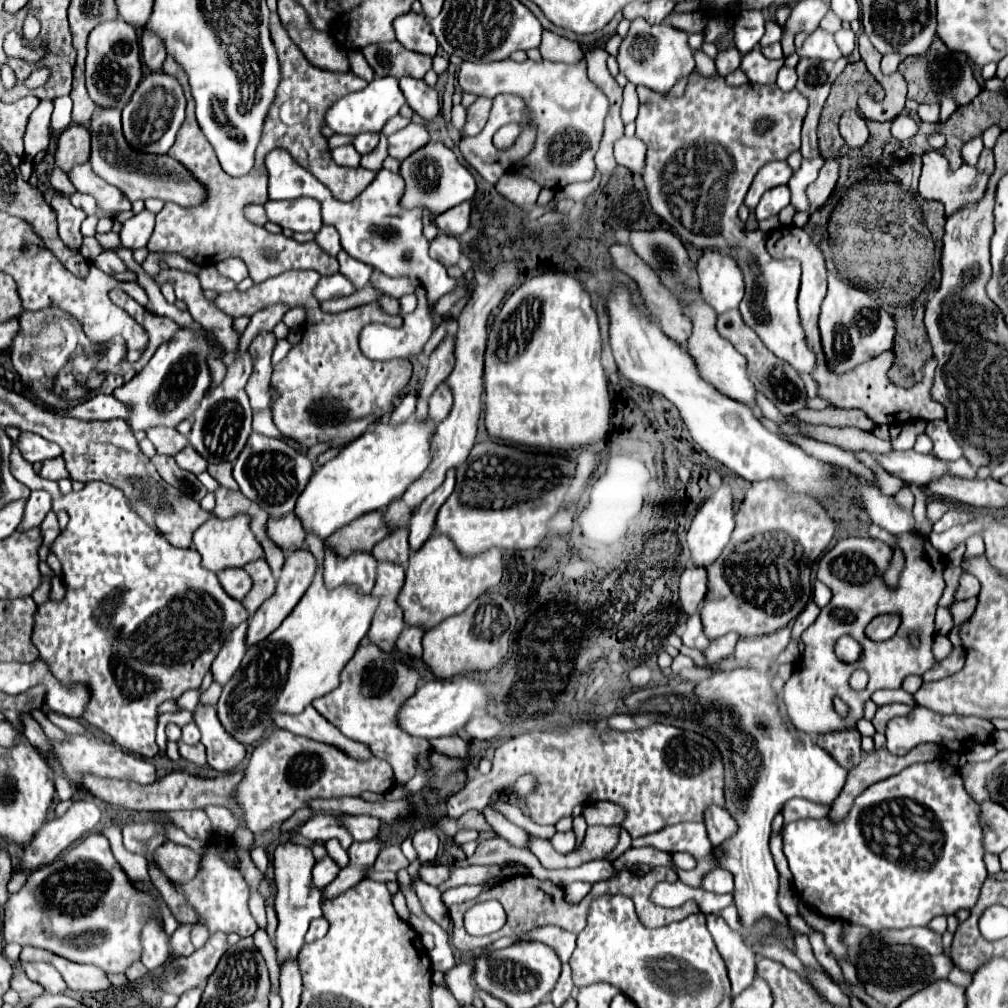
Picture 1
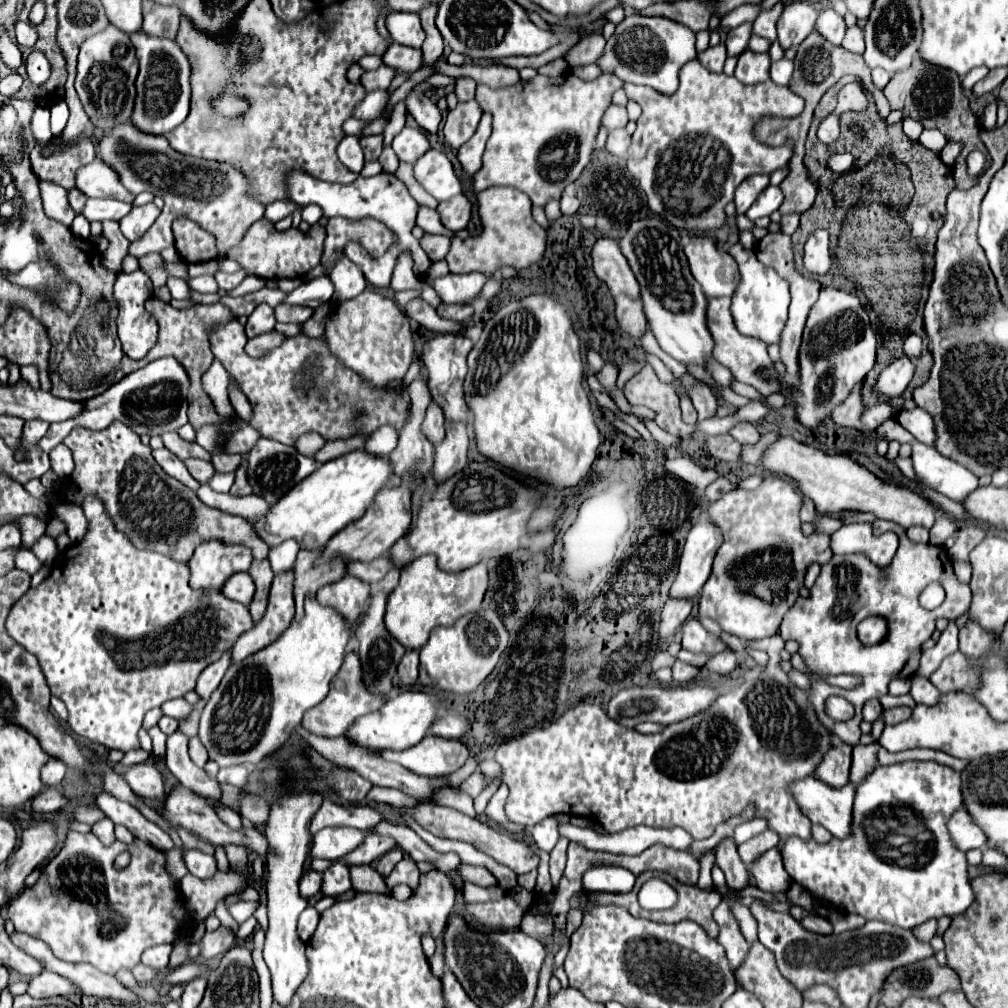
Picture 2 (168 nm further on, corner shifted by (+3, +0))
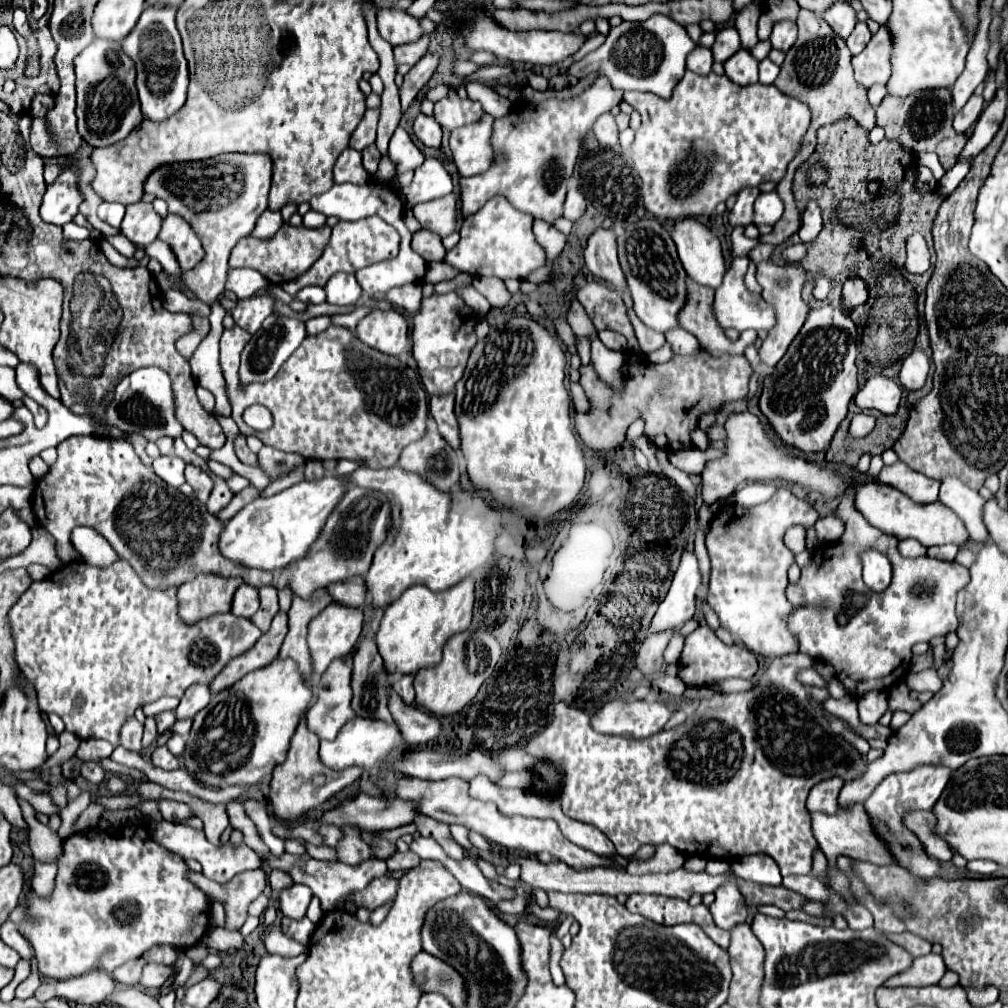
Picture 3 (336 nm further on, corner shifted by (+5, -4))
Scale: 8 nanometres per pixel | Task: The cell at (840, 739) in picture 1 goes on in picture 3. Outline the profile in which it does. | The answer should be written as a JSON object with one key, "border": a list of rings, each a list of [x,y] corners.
{"border":[[[838,776],[818,782],[810,790],[810,796],[808,796],[808,802],[806,802],[808,810],[810,812],[836,812],[838,794],[840,794],[842,786],[844,786],[844,780],[838,778]]]}

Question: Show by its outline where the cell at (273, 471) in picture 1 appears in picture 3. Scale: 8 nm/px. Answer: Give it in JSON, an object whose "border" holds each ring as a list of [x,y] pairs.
{"border":[[[284,452],[284,454],[258,454],[258,468],[274,482],[284,474],[294,472],[296,468],[304,466],[306,458],[294,452]]]}

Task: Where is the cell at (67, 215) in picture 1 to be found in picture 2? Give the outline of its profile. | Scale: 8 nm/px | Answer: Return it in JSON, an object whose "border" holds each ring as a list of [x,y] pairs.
{"border":[[[40,182],[40,192],[42,192],[42,200],[44,200],[44,212],[58,220],[60,224],[70,226],[72,220],[76,218],[74,210],[68,204],[68,190],[60,188],[58,184],[52,182]]]}

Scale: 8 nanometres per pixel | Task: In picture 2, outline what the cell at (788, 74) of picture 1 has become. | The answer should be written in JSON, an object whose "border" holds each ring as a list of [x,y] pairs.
{"border":[[[786,58],[772,62],[770,80],[776,82],[776,84],[780,84],[780,86],[788,86],[788,82],[790,82],[790,78],[792,78],[792,68],[794,68],[792,60],[786,60]]]}

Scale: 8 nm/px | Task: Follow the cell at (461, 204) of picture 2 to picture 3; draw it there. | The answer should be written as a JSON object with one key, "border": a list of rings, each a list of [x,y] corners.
{"border":[[[454,194],[438,198],[438,200],[430,200],[430,202],[422,202],[416,204],[412,208],[416,220],[422,224],[422,228],[438,234],[440,238],[450,236],[456,230],[456,198]]]}

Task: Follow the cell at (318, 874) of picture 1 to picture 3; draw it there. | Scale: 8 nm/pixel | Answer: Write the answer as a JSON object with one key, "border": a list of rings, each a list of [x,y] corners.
{"border":[[[294,884],[292,888],[286,888],[280,894],[282,914],[288,918],[302,918],[306,914],[310,900],[312,900],[310,888],[304,884]]]}

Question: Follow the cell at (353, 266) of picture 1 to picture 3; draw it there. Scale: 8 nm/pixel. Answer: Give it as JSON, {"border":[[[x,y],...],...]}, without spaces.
{"border":[[[338,272],[334,274],[328,284],[324,286],[326,290],[326,302],[328,304],[336,304],[336,306],[348,306],[348,304],[356,304],[358,298],[362,296],[362,288],[358,288],[356,276],[354,274],[346,274],[346,272]]]}

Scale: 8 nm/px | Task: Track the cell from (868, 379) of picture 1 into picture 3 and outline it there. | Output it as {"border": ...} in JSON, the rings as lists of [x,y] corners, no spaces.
{"border":[[[764,260],[758,264],[758,270],[756,270],[756,280],[758,284],[764,288],[764,296],[766,300],[770,300],[774,306],[776,306],[776,312],[778,312],[778,322],[776,326],[768,332],[768,338],[762,342],[760,346],[760,358],[766,366],[774,368],[782,356],[786,354],[790,342],[796,338],[796,334],[800,332],[808,312],[810,312],[810,306],[802,300],[802,284],[804,284],[804,272],[796,266],[778,266],[774,264],[772,260]]]}

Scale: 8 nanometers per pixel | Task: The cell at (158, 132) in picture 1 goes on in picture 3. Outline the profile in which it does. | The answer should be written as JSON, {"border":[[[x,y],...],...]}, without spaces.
{"border":[[[146,8],[130,36],[126,36],[122,42],[124,52],[136,62],[136,88],[142,104],[142,114],[152,122],[168,120],[186,102],[190,72],[182,52],[180,34],[174,24],[174,14],[176,8],[164,8],[162,12]]]}

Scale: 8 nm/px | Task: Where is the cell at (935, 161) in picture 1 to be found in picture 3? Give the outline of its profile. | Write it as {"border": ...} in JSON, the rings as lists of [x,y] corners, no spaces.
{"border":[[[936,88],[936,90],[922,90],[922,92],[914,92],[910,96],[886,96],[878,110],[876,110],[876,124],[882,126],[886,130],[888,138],[898,140],[904,150],[910,152],[936,152],[940,156],[940,164],[944,166],[944,170],[950,170],[966,142],[968,136],[966,134],[958,134],[952,128],[952,120],[954,120],[954,104],[952,104],[952,92],[948,88]]]}

